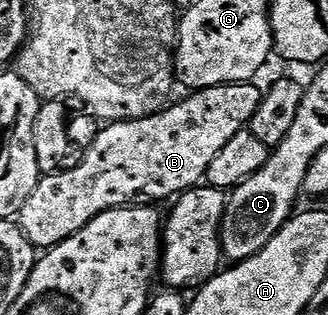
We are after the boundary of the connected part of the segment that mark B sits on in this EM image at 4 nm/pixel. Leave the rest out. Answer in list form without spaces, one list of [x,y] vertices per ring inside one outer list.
[[[254,82],[226,83],[195,89],[188,94],[191,95],[188,99],[172,102],[155,115],[126,119],[124,123],[107,123],[104,131],[90,140],[85,157],[77,166],[40,178],[37,189],[33,189],[29,201],[25,201],[17,216],[25,237],[37,249],[50,249],[89,225],[89,221],[103,211],[132,205],[159,205],[162,199],[174,200],[184,191],[200,186],[207,178],[209,165],[213,165],[213,157],[217,157],[217,153],[221,153],[221,149],[225,149],[225,145],[250,124],[253,113],[257,113],[263,91],[255,86]]]

